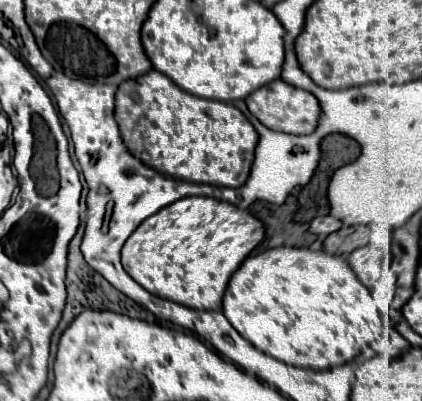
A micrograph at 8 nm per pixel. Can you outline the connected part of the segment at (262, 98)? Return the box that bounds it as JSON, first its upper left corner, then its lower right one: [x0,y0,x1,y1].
[246,80,320,134]

